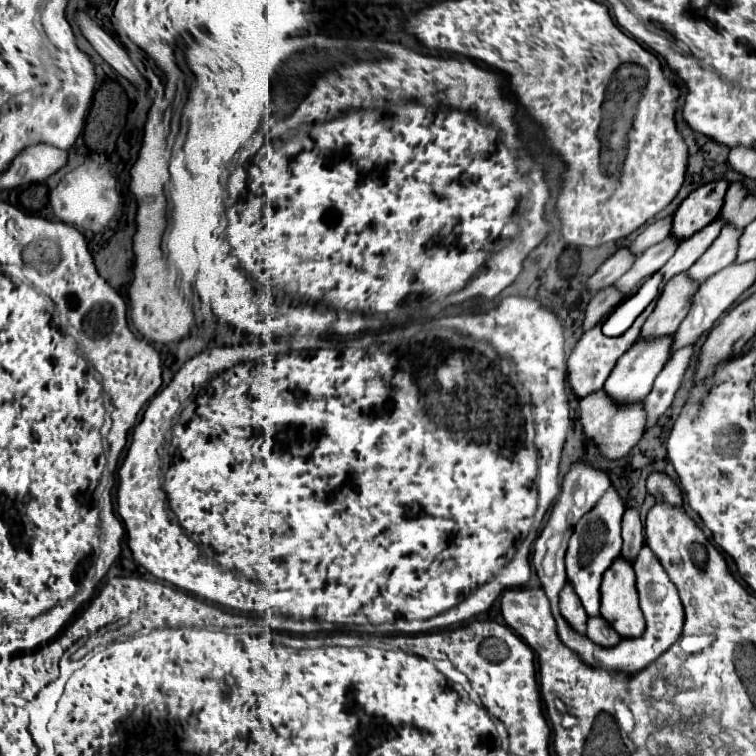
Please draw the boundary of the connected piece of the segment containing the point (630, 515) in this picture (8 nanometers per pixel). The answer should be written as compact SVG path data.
M639 507L625 509L623 515L623 549L621 555L627 559L635 559L643 545L643 521L639 515Z

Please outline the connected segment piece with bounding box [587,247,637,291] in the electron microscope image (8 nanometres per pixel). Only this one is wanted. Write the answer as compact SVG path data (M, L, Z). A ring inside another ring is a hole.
M621 247L619 251L615 251L599 269L593 277L589 277L587 281L587 289L589 291L599 291L607 285L613 285L623 273L627 273L631 269L631 265L635 263L635 253L629 247Z

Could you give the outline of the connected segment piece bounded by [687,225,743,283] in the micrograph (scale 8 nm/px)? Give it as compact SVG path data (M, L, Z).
M727 225L723 227L721 235L713 241L713 245L691 265L691 269L687 271L695 281L703 283L707 277L711 277L713 273L717 273L719 269L731 265L737 259L737 251L739 251L739 239L741 239L743 229L735 227L735 225Z

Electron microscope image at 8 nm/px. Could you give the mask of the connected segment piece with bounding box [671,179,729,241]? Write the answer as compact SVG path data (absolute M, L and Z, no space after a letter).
M715 179L697 187L675 211L671 233L675 233L683 241L691 237L695 231L703 229L707 223L711 223L723 207L723 197L727 189L729 181L725 179Z

